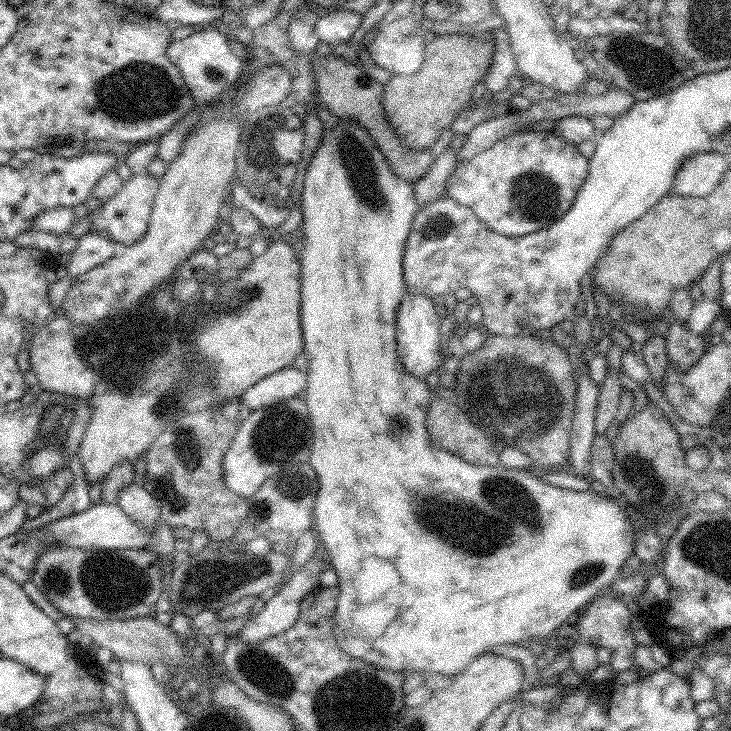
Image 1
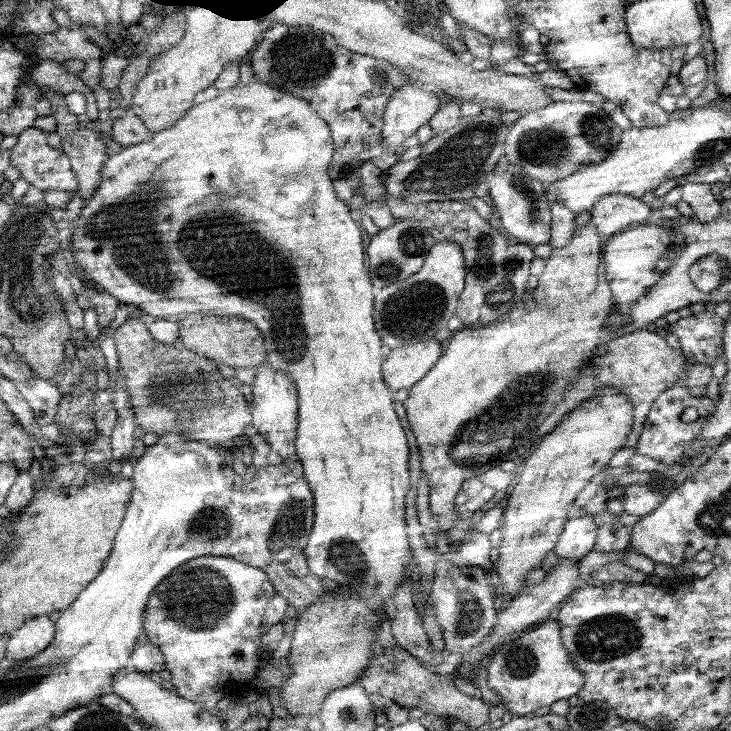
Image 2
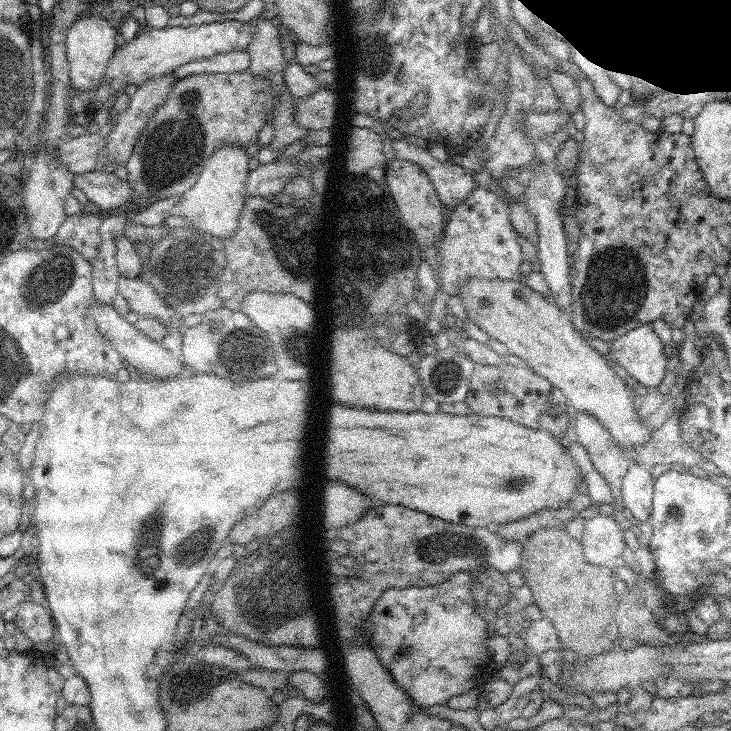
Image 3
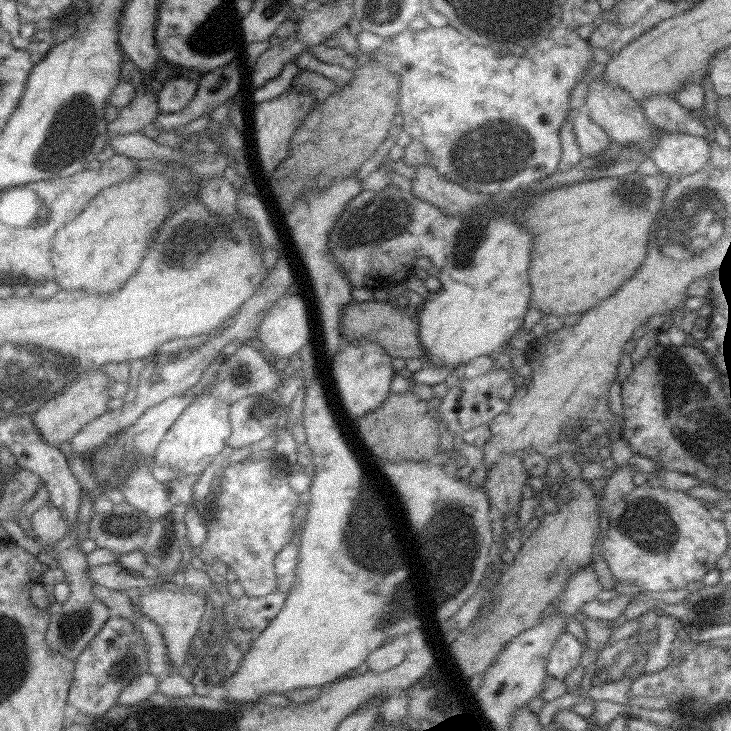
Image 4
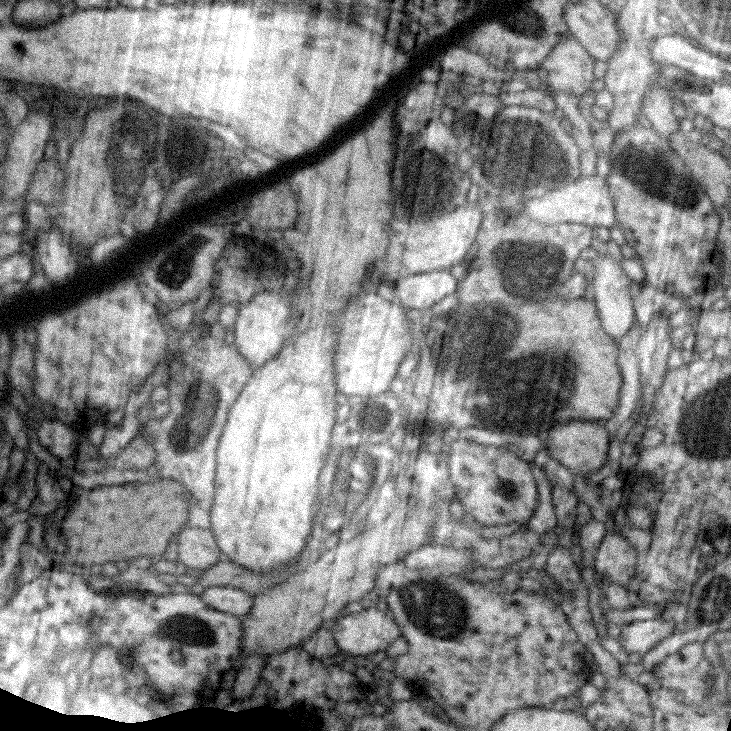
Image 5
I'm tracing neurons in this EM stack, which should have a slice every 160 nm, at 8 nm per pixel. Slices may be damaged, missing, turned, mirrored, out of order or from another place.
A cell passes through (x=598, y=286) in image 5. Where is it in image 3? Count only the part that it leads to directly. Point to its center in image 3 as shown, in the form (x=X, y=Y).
(x=266, y=179)

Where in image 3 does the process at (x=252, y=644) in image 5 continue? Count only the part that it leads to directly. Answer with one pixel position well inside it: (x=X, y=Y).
(x=542, y=335)

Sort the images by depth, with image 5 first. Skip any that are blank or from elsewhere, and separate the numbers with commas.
5, 3, 1, 2, 4

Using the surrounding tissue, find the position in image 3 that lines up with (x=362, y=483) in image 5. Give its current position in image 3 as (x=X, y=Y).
(x=504, y=380)

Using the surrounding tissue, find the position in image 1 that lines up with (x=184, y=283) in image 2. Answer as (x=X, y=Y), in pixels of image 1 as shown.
(x=495, y=504)

